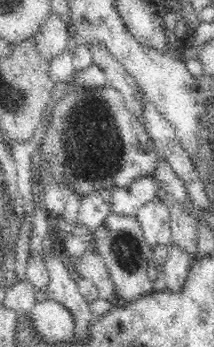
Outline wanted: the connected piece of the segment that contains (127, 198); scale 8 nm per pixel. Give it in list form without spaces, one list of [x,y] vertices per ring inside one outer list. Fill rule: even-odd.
[[[153,176],[140,178],[128,188],[113,189],[110,194],[110,214],[126,217],[136,215],[137,210],[154,200],[160,183]]]

